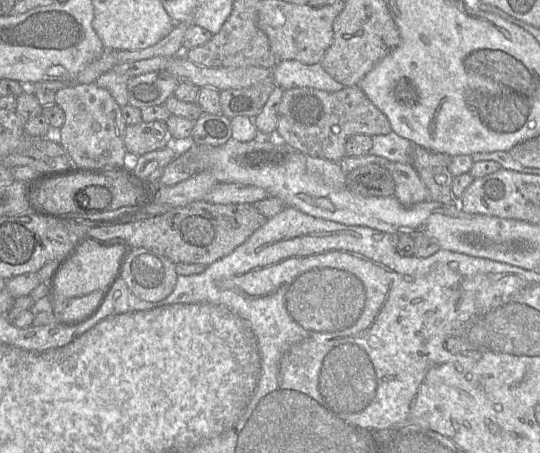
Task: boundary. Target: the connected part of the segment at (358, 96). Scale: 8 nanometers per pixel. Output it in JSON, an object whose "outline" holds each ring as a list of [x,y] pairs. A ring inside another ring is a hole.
{"outline":[[[345,86],[336,92],[297,87],[283,92],[278,108],[276,131],[284,139],[285,144],[305,155],[339,162],[346,156],[345,143],[350,136],[355,134],[383,135],[390,133],[392,128],[387,116],[372,103],[359,86]]]}

